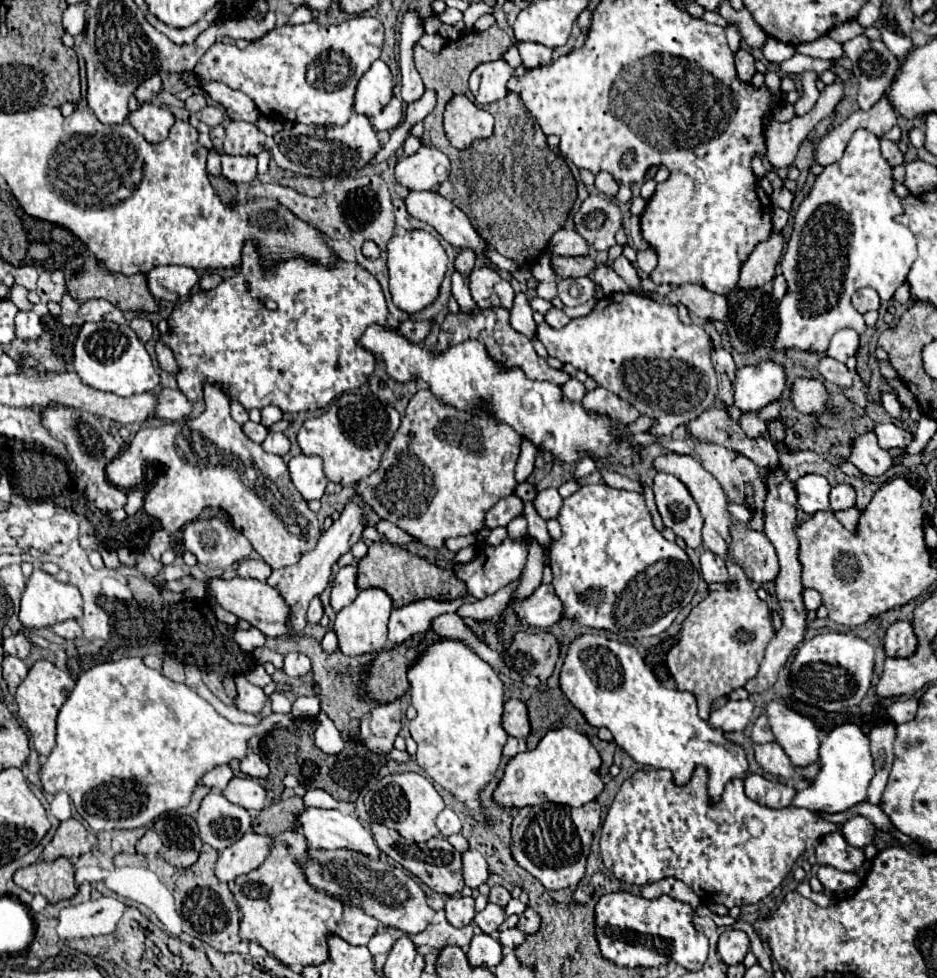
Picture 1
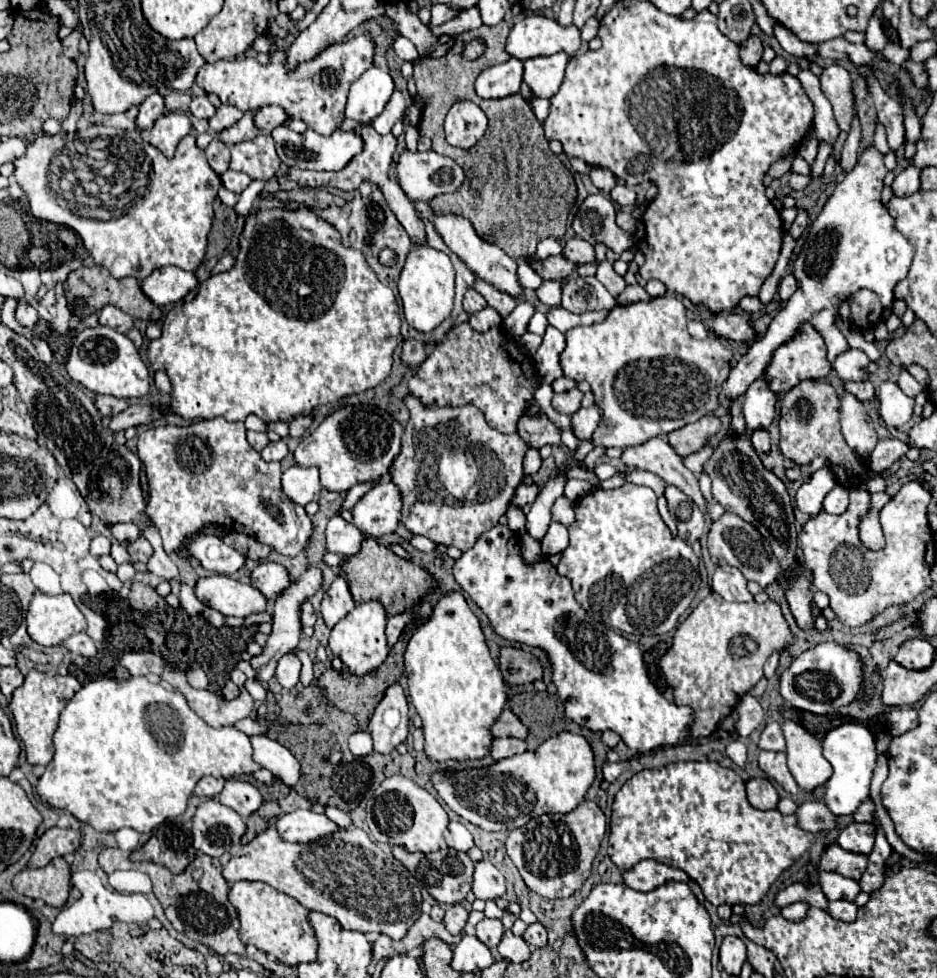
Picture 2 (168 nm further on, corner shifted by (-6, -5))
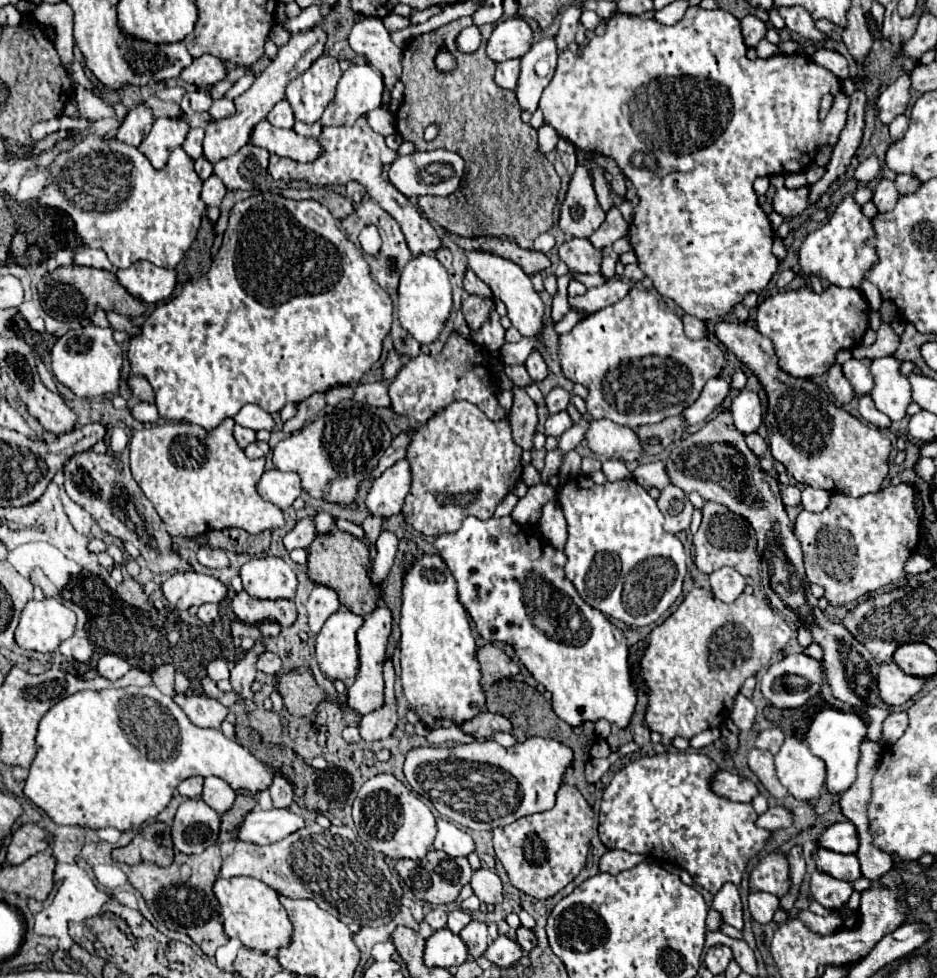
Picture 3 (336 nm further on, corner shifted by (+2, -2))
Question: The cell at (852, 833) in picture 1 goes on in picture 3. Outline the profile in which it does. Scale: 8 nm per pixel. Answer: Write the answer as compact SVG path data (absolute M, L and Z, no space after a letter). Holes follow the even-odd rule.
M848 820L844 822L836 822L832 826L828 826L820 838L818 838L820 846L832 852L840 852L840 854L856 854L858 850L858 832L856 826Z

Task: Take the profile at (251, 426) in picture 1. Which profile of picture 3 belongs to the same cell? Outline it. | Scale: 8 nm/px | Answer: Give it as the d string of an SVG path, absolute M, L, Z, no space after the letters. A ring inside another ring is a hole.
M234 426L234 438L238 442L240 448L246 448L248 444L252 444L256 440L256 432L250 430L250 428L242 428L242 426Z

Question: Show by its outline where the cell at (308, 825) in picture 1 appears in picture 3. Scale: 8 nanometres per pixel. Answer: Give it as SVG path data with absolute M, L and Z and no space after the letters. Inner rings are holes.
M250 810L240 824L236 840L264 846L286 838L302 826L304 820L290 810Z

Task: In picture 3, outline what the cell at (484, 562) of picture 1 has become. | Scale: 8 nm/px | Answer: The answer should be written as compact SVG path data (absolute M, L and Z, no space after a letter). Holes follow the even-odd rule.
M468 516L458 532L438 536L434 548L450 566L458 582L458 600L474 620L480 636L490 642L512 644L526 670L552 694L552 708L564 722L578 726L586 720L606 718L620 728L628 726L636 706L636 690L628 674L626 636L600 610L580 598L564 574L566 554L562 550L550 546L536 528L524 528L510 516L490 520Z

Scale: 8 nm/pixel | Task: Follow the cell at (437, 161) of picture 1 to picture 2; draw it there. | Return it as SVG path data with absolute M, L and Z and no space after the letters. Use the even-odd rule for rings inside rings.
M404 151L396 171L400 187L412 201L428 201L440 193L454 193L464 179L462 167L436 151Z

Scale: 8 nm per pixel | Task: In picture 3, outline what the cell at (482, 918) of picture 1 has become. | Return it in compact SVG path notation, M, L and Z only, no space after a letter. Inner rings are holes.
M470 922L462 928L460 932L460 938L462 942L466 944L468 948L468 954L472 960L480 958L484 954L484 950L488 948L488 928L484 922Z

